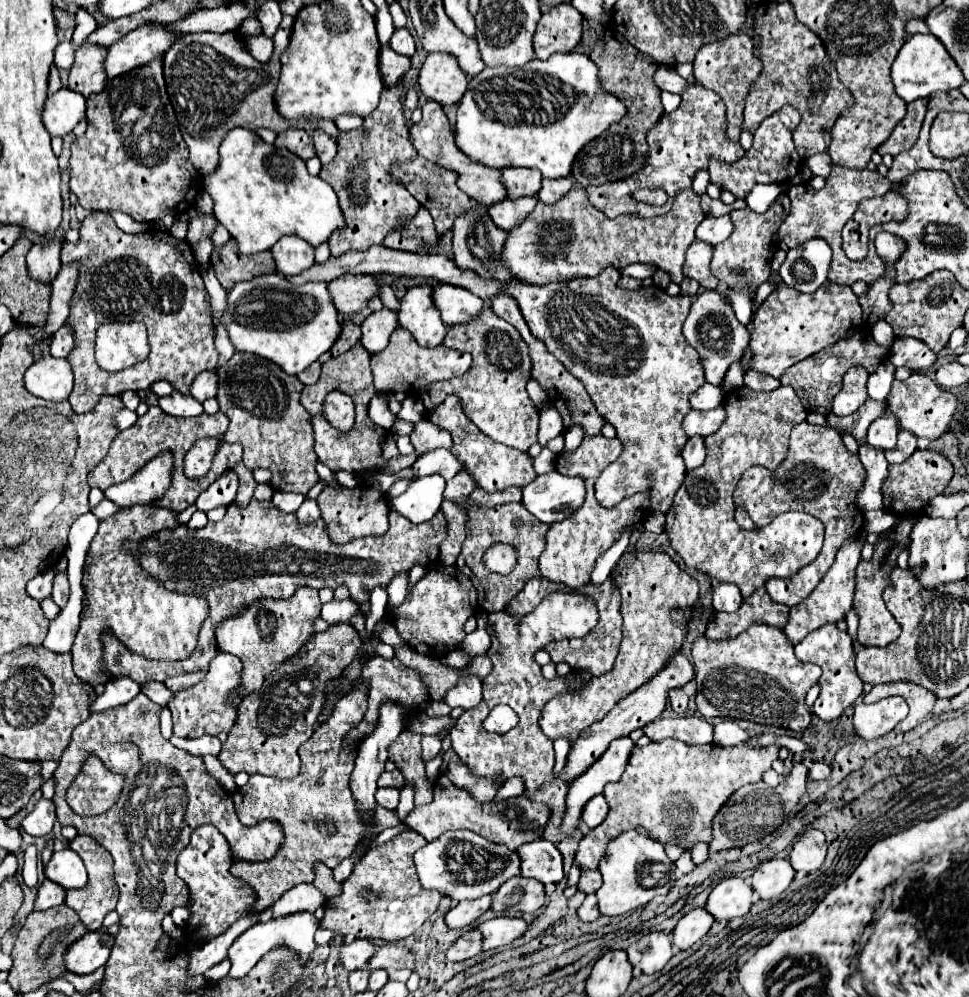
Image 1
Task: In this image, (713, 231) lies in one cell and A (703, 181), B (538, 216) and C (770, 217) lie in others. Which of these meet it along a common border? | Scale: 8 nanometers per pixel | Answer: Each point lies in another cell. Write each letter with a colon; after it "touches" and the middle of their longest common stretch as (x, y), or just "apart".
A: apart
B: touches (696, 227)
C: touches (730, 234)

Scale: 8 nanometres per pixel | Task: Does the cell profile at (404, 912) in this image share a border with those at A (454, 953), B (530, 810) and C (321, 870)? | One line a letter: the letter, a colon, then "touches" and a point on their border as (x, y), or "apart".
A: apart
B: touches (420, 834)
C: touches (336, 895)

